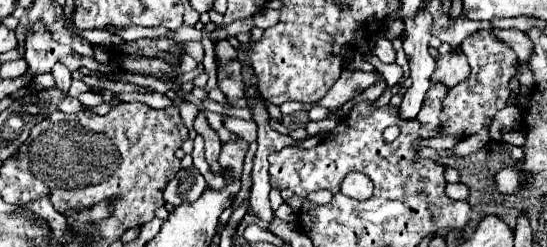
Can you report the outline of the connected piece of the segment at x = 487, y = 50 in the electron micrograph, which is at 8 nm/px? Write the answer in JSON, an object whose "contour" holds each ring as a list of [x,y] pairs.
{"contour":[[[476,31],[460,45],[460,49],[468,59],[470,75],[462,83],[448,89],[442,101],[440,135],[466,139],[478,133],[482,127],[490,125],[492,117],[506,107],[506,99],[510,95],[508,83],[516,75],[518,57],[512,53],[512,49],[508,49],[508,45],[500,45],[500,41],[492,41],[492,33],[489,31]]]}

